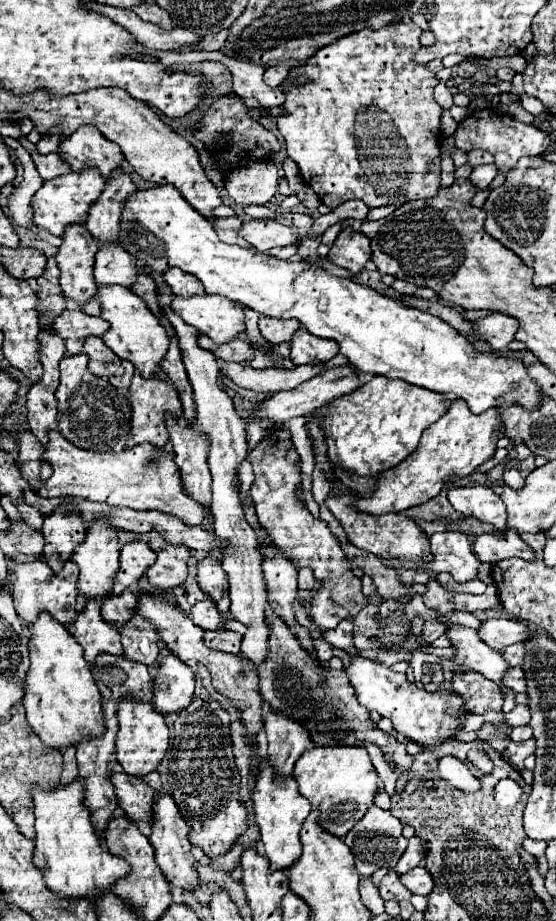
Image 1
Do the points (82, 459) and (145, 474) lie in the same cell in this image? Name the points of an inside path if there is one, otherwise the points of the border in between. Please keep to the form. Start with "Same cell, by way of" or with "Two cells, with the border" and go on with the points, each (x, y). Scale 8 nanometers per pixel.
Same cell, by way of (113, 469)

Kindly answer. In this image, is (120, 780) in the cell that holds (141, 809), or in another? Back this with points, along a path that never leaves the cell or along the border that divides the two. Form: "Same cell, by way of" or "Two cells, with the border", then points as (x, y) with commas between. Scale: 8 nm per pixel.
Same cell, by way of (143, 807), (122, 786)

